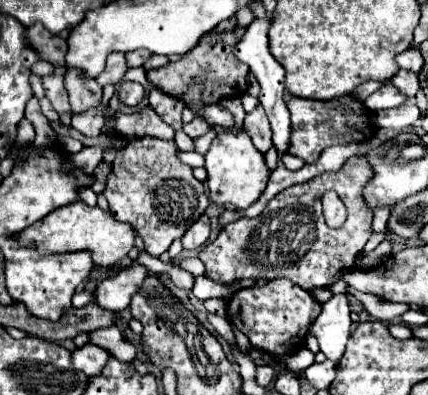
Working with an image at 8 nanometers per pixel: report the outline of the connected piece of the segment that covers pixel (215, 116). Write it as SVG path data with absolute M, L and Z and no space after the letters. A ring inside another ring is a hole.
M209 105L209 107L205 107L205 111L201 111L199 115L203 115L203 117L207 119L207 123L211 123L211 125L221 125L221 127L225 127L227 131L233 131L233 133L241 131L241 129L237 129L237 125L235 125L233 113L227 111L225 107L221 107L221 105Z

